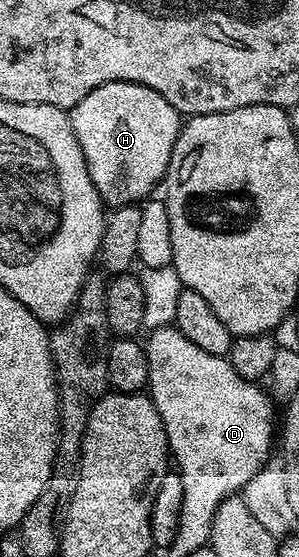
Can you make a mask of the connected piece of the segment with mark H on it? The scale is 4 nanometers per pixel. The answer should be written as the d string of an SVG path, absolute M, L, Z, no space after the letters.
M105 83L100 89L92 89L84 101L69 108L70 124L76 133L76 141L84 153L92 185L100 193L103 204L111 208L141 204L151 194L154 186L166 178L166 170L176 145L176 137L182 132L183 116L156 89L148 89L139 83Z

